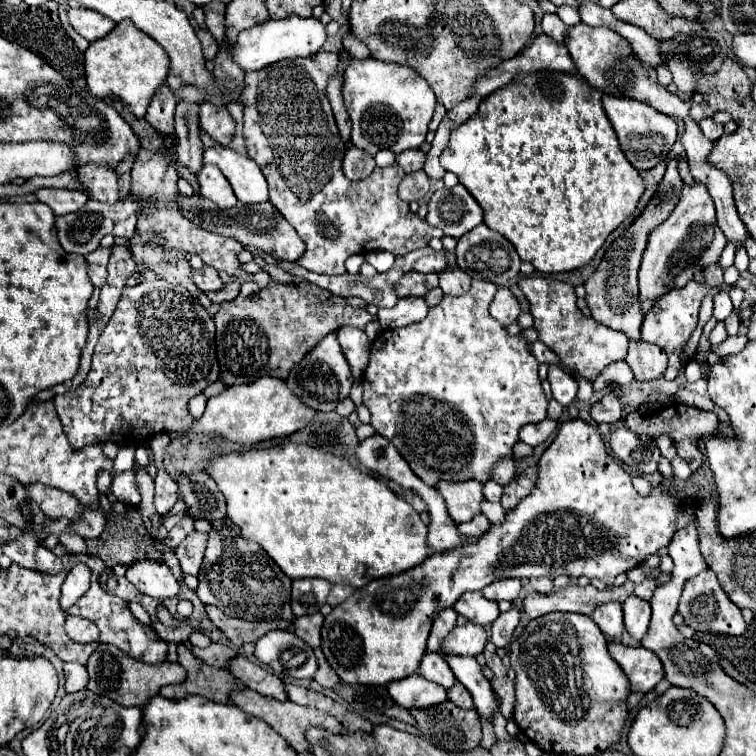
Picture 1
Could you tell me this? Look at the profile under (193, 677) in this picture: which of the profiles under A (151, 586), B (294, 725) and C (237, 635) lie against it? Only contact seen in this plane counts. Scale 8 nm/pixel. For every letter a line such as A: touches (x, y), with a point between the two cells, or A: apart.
A: apart
B: touches (233, 690)
C: apart

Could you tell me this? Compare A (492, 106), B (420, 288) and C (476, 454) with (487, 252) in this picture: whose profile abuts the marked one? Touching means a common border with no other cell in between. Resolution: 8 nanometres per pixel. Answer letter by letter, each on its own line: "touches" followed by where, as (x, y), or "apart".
A: touches (505, 238)
B: apart
C: touches (484, 280)

